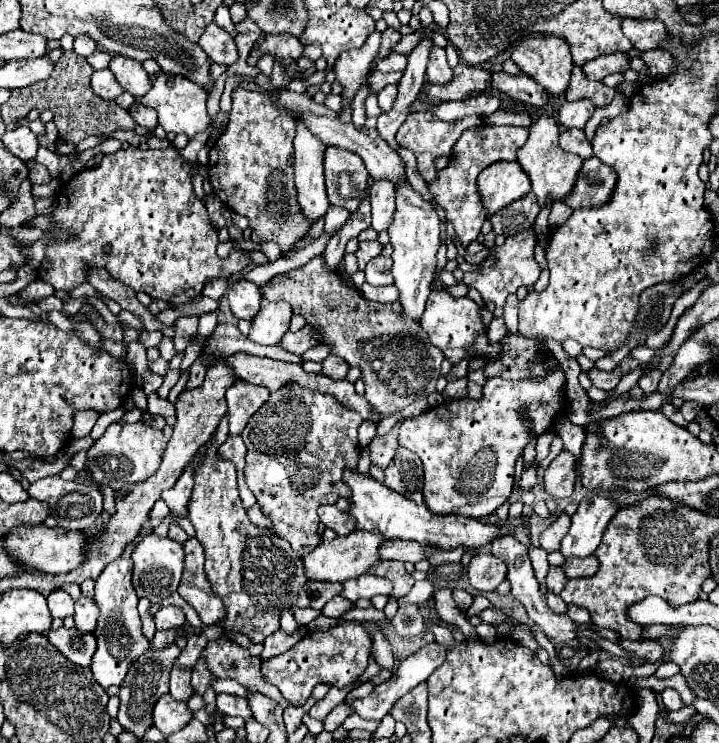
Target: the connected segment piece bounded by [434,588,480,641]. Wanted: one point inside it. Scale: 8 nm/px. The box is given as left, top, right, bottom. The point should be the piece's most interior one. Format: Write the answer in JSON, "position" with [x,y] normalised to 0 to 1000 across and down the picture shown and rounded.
{"position":[622,820]}

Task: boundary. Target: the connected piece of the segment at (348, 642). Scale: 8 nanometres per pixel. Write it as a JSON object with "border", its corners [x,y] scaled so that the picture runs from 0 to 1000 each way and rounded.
{"border":[[[480,837],[466,848],[430,851],[396,880],[366,888],[363,907],[371,913],[371,918],[388,926],[388,931],[405,950],[421,950],[424,942],[433,937],[433,929],[446,918],[471,926],[494,918],[508,904],[513,880],[516,880],[516,859],[510,848],[502,840]]]}

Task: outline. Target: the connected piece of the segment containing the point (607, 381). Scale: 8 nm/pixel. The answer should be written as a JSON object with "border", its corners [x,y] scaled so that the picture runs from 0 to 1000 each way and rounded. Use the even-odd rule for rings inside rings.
{"border":[[[875,479],[869,487],[864,487],[864,490],[861,490],[858,495],[853,495],[850,501],[836,501],[836,498],[825,495],[825,498],[819,498],[819,501],[816,501],[816,506],[822,509],[825,520],[830,520],[830,522],[836,522],[836,525],[844,525],[844,528],[850,528],[850,525],[855,525],[855,520],[861,517],[864,506],[866,506],[869,501],[880,498],[883,493],[886,493],[883,482],[878,482],[878,479]]]}

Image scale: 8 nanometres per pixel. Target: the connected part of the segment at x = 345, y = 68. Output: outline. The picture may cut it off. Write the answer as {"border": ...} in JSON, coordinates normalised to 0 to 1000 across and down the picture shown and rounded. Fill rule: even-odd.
{"border":[[[519,43],[502,65],[480,67],[466,81],[463,97],[480,118],[477,121],[480,140],[477,140],[477,151],[471,153],[471,159],[477,159],[477,164],[488,164],[488,135],[491,135],[494,124],[499,121],[499,116],[510,108],[510,102],[516,97],[516,83],[524,75],[527,59],[530,59],[530,46]]]}

